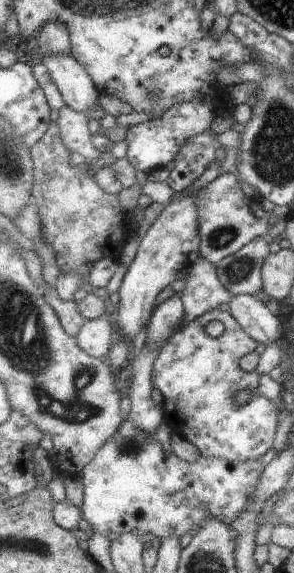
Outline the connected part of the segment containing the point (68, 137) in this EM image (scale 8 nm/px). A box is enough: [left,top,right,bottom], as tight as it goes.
[57,107,104,159]

